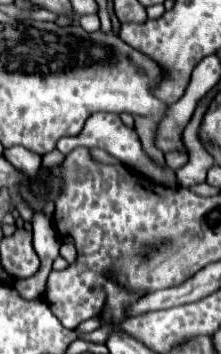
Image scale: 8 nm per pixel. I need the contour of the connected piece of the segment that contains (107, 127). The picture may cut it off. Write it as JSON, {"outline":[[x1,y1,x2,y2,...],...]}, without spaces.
{"outline":[[96,112,94,116,90,116,90,120,86,120,86,126,84,126,84,130,82,130,78,136,62,138,62,140,58,140,58,144,56,144,56,148,58,148,64,156,70,154,70,152,72,152,74,148,78,148,78,146,84,146,84,148,104,148,110,156,114,156,114,158,118,158,120,162,126,162,128,166,140,170,142,174,146,174,146,176,152,178,154,182,166,184,166,186,176,186,174,170,156,166,156,164,144,154,144,150,140,148,142,144,140,144,140,140,138,140,136,130,124,126,118,114,112,114,112,112]]}

